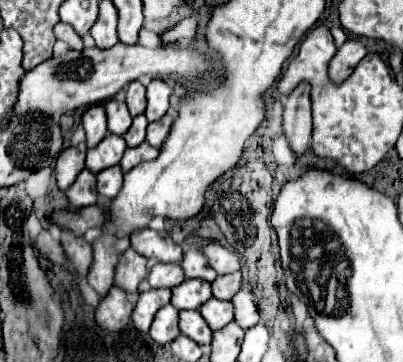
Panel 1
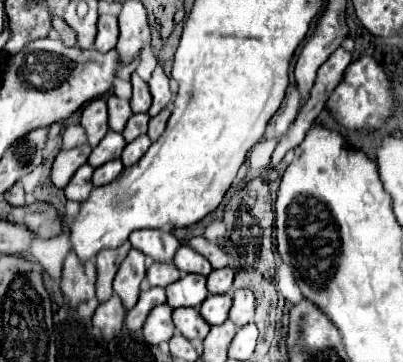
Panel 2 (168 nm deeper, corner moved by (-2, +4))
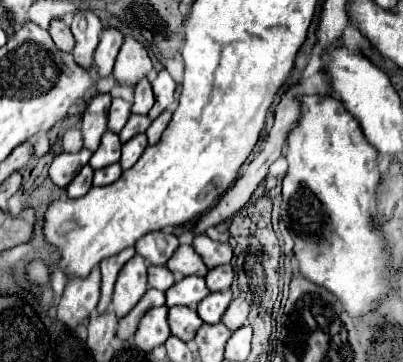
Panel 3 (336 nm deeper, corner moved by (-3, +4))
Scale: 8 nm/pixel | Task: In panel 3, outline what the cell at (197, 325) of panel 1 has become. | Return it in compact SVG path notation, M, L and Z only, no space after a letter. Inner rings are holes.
M176 306L168 310L168 322L172 328L172 334L178 336L180 340L188 342L194 340L198 328L204 324L202 318L196 314L196 310L188 308L188 306Z

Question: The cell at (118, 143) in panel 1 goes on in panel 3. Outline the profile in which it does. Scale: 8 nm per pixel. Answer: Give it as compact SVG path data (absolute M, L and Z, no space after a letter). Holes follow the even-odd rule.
M106 132L102 136L102 142L100 142L98 150L90 158L90 166L94 170L98 170L98 168L104 168L104 166L110 166L110 164L118 162L120 160L120 148L122 148L122 142L120 142L118 134L116 132Z

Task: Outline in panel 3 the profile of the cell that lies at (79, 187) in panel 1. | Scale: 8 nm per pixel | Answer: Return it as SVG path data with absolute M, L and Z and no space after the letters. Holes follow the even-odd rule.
M86 164L86 166L78 172L78 176L66 186L68 196L70 196L70 198L82 198L82 196L92 188L92 174L94 174L94 170Z

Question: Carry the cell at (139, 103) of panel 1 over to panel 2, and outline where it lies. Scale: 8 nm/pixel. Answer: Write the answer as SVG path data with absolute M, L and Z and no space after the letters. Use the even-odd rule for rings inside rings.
M133 72L131 76L131 82L133 82L133 98L131 98L131 108L133 112L147 112L149 106L151 106L151 92L149 92L149 86L145 80L139 78L139 74Z

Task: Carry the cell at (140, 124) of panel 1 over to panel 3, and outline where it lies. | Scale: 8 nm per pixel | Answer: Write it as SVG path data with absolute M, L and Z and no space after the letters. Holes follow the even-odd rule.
M132 114L132 116L128 118L128 122L126 122L126 126L124 126L122 132L120 132L120 140L122 140L122 142L128 142L128 140L134 138L136 134L146 132L148 126L150 126L150 118L148 118L148 116Z

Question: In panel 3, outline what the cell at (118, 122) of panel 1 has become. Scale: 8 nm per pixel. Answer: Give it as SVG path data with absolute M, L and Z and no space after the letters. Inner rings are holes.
M112 98L112 106L110 106L110 114L108 114L108 130L120 132L124 128L124 124L130 118L130 106L132 104L122 98Z

